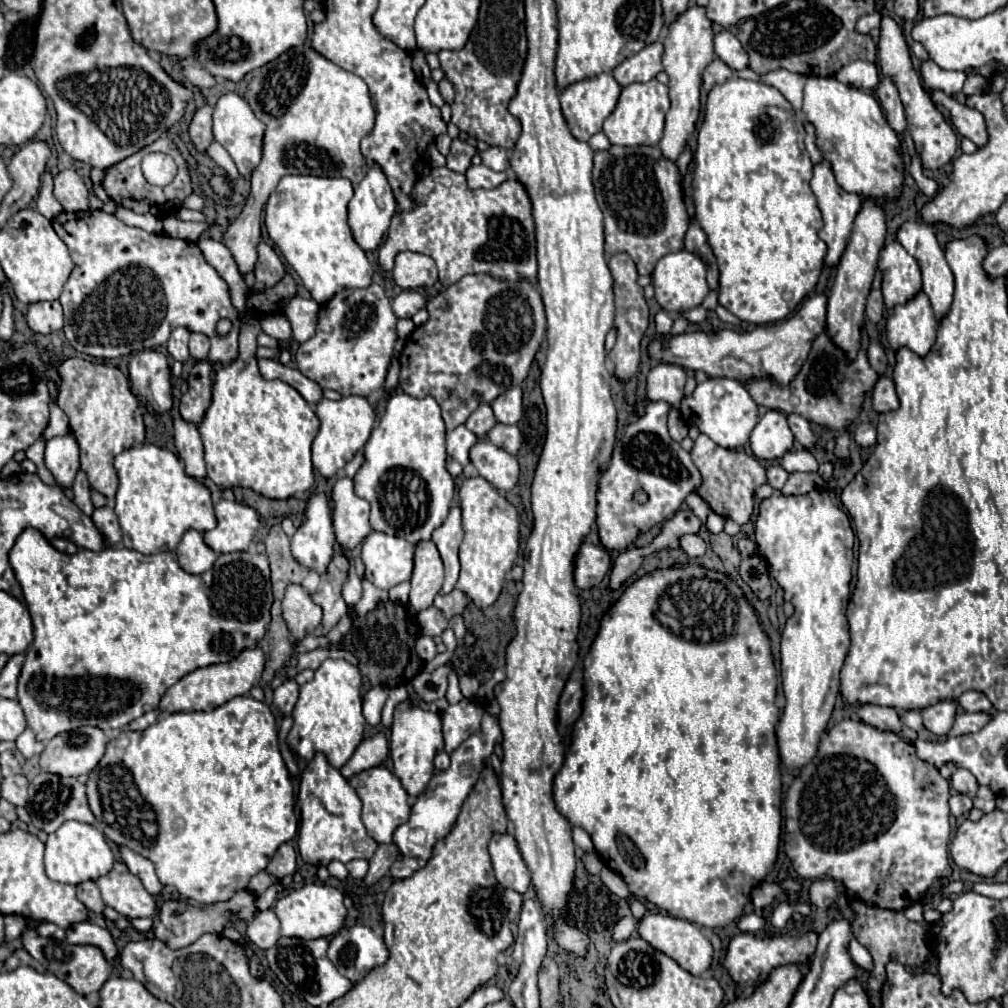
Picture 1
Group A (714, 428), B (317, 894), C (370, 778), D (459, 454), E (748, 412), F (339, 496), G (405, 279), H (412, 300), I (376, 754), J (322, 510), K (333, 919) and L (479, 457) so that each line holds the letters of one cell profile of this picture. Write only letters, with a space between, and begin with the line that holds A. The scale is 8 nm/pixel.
A E
B K
C
D
F
G
H
I
J
L

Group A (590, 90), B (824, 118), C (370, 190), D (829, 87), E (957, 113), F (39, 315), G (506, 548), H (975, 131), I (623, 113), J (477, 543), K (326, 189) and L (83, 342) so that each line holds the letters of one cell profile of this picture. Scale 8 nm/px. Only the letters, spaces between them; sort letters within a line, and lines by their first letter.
A
B D
C
E H
F
G J
I
K
L

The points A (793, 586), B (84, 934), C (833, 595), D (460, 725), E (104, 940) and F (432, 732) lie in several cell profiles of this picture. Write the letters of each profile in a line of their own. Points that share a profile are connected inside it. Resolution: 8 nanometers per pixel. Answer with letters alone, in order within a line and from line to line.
A C
B E
D
F

